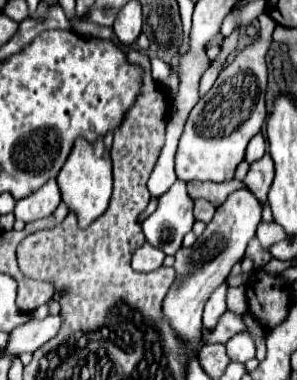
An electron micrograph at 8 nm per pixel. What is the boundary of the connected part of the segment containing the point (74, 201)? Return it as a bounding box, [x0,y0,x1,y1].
[56,138,112,228]

